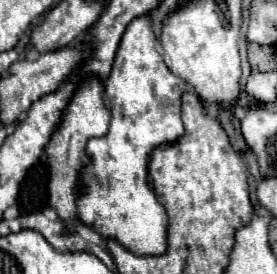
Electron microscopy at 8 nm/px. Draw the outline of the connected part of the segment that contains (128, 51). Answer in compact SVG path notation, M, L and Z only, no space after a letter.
M138 16L132 20L120 40L112 72L104 82L104 104L112 114L110 130L102 138L90 138L86 144L86 156L90 158L88 164L80 170L78 178L78 220L100 234L104 240L116 240L120 246L130 250L136 256L160 256L166 252L166 230L168 230L168 216L164 206L156 200L154 192L148 186L148 160L154 148L162 144L176 142L184 134L182 118L180 118L180 98L186 92L188 84L172 74L158 50L156 34L150 28L148 16Z

